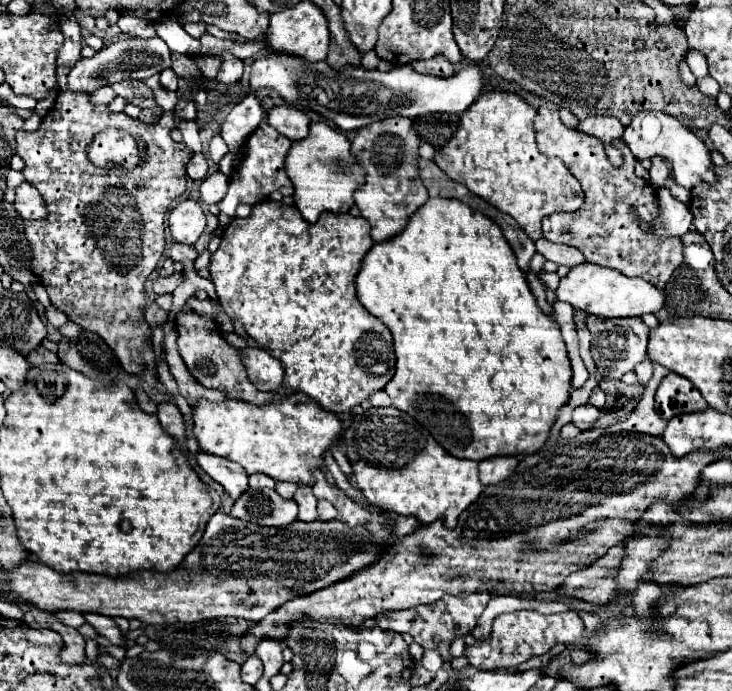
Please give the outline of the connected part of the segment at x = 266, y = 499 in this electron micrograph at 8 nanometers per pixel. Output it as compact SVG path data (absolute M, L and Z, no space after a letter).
M248 488L232 506L230 516L258 526L288 526L296 520L298 504L270 488Z

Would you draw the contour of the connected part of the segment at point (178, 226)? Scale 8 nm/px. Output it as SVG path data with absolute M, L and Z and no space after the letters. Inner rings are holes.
M182 200L170 214L170 234L174 242L194 244L206 228L206 216L198 202Z

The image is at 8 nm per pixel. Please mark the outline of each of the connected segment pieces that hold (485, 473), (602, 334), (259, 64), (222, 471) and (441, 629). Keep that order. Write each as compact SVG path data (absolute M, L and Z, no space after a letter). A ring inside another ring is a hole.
M496 456L496 458L488 458L488 460L482 460L478 464L478 470L480 470L480 482L484 486L490 486L490 484L498 484L502 480L506 480L506 476L510 476L514 472L518 464L518 458L516 456Z
M586 316L586 320L592 322L592 342L590 352L594 358L594 364L602 376L608 378L622 378L628 370L634 370L638 362L646 358L646 344L648 344L648 326L642 322L642 318L618 318L618 320L606 320L596 316Z
M268 52L268 58L256 60L250 72L252 94L258 88L272 88L284 98L284 102L298 108L310 108L326 120L332 120L344 132L360 130L362 126L396 114L406 118L416 118L434 112L460 114L470 108L470 104L474 104L474 100L482 94L482 86L484 74L478 66L462 68L460 72L448 78L418 74L414 72L414 68L410 68L410 64L394 66L388 72L368 72L362 66L348 66L346 70L336 72L326 64L326 60L312 64L304 58L276 52Z
M198 452L196 460L210 478L224 486L232 500L236 500L248 488L248 474L244 472L244 468L238 468L238 464L222 460L220 456L210 456L206 452Z
M476 592L476 594L468 594L468 596L444 596L436 604L416 606L416 608L398 610L398 612L384 612L384 614L376 616L376 622L384 630L394 630L394 632L400 632L400 634L404 634L404 632L410 634L414 638L414 642L420 644L422 648L434 648L446 660L450 660L450 654L448 654L450 642L454 638L458 638L458 636L466 636L476 626L476 620L484 612L484 608L486 608L490 598L492 596L488 592ZM436 638L440 638L440 642L434 642Z

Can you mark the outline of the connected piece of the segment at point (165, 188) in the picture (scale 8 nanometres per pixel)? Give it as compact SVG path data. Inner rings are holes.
M66 14L62 20L60 20L60 28L62 28L62 34L64 34L64 42L62 42L62 48L58 50L58 60L56 60L56 78L58 78L58 96L56 96L56 102L54 106L50 108L50 112L42 118L42 124L40 124L40 130L36 132L24 132L24 130L18 130L16 132L16 154L24 160L24 180L30 182L42 196L46 208L48 208L48 216L44 220L24 220L24 234L26 234L26 240L30 244L30 250L32 250L32 264L28 266L42 282L42 286L46 288L48 296L50 296L50 302L60 308L72 322L76 322L78 326L82 326L82 330L88 330L88 332L96 332L98 336L102 336L102 340L106 340L106 344L110 344L110 348L114 350L120 366L124 372L128 374L134 374L134 376L154 376L156 374L156 362L154 362L154 346L152 346L152 330L150 326L146 324L144 320L144 308L146 308L146 290L144 290L144 282L146 278L152 274L152 270L158 266L158 260L162 258L162 252L164 252L164 246L166 246L166 238L164 238L164 216L170 208L170 204L186 190L186 162L190 160L192 156L192 150L184 144L184 142L174 142L170 138L170 130L178 126L178 120L174 116L174 112L164 112L160 122L154 124L154 126L144 126L142 122L138 120L132 120L130 116L126 116L124 112L116 114L116 112L110 112L108 106L96 106L90 102L88 94L84 92L72 92L68 88L68 82L66 82L66 76L70 72L70 68L74 68L74 64L80 60L80 50L82 50L82 34L80 34L80 26L76 22L76 18L72 18L72 14ZM104 128L124 128L128 130L130 134L134 136L144 136L144 140L148 142L148 156L146 156L146 162L138 164L134 170L130 172L120 172L118 174L114 170L102 170L102 168L94 168L88 158L86 158L86 150L94 138L96 132L104 130Z

